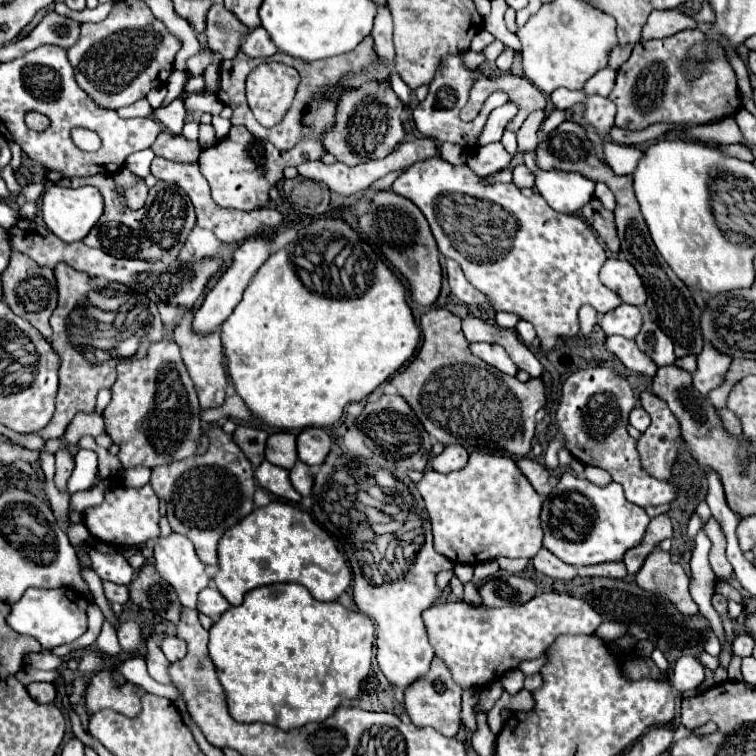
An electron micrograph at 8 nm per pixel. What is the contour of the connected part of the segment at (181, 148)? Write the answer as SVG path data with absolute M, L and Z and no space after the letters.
M161 131L157 135L151 149L157 157L171 159L175 163L195 163L197 155L199 155L197 143L187 143L185 137L171 135L171 133L165 133L165 131Z

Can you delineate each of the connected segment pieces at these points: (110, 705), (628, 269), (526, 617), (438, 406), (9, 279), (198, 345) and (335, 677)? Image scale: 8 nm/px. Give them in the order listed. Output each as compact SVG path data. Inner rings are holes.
M99 671L93 675L87 689L87 715L93 715L101 709L113 709L127 717L135 717L141 713L141 695L133 683L123 683L121 687L113 679L109 671Z
M609 257L605 261L605 265L601 267L599 279L605 287L609 287L611 291L615 291L623 303L641 307L647 299L645 287L641 283L641 277L637 275L637 271L619 257Z
M541 593L535 595L531 601L519 607L485 607L485 605L469 605L465 601L455 603L435 603L429 609L423 611L423 623L427 629L429 643L435 649L435 655L445 661L445 665L451 671L453 681L463 689L479 689L495 679L503 677L503 673L517 669L523 661L531 661L541 657L559 635L591 635L599 625L601 617L599 613L585 603L583 599L571 597L567 593Z
M435 307L427 311L421 317L421 333L423 343L417 353L417 357L409 363L409 367L403 373L397 373L391 383L397 387L397 393L409 403L413 413L423 423L425 431L445 447L449 445L463 445L469 453L481 451L481 453L509 453L515 457L527 457L531 451L531 439L533 439L533 427L535 427L535 413L545 405L545 385L541 379L529 379L527 383L521 383L517 377L505 375L497 371L495 367L487 365L481 359L475 359L475 355L469 353L467 339L461 331L461 319L453 315L445 307Z
M13 253L7 269L1 273L3 283L3 301L23 319L27 319L45 339L51 337L51 325L49 317L55 311L57 305L57 287L55 287L55 275L49 267L39 267L33 263L27 255Z
M189 313L181 319L181 323L175 329L175 341L181 349L183 363L185 363L187 371L195 383L195 391L199 395L201 409L221 407L225 403L225 397L227 397L227 377L225 377L225 369L223 369L223 359L221 359L221 339L219 339L217 331L213 335L209 335L209 339L199 339L201 335L193 335L193 331L189 331L191 317L193 315Z
M275 583L275 585L265 585L265 587L257 587L253 591L249 591L245 595L245 601L239 607L229 607L209 629L209 657L217 669L217 679L225 691L227 697L227 705L229 705L229 713L235 721L241 723L269 723L273 727L279 727L283 731L293 731L299 729L307 723L313 721L325 721L329 715L333 715L333 711L341 705L343 699L355 699L359 695L361 689L361 681L367 677L369 669L371 669L371 647L373 647L373 639L375 639L375 631L373 631L373 621L367 619L367 615L361 615L357 611L349 611L343 605L339 605L337 601L333 603L321 603L317 599L311 597L311 593L307 591L307 587L297 585L297 583Z

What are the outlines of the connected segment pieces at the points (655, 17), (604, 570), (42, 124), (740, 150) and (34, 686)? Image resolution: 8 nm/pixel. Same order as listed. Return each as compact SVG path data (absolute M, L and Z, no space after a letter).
M653 11L643 27L643 39L661 39L675 35L683 29L699 29L705 33L711 25L713 23L697 23L693 17L679 11Z
M613 561L613 563L579 567L579 575L581 577L615 577L615 579L621 579L627 575L627 569L625 569L623 561Z
M27 111L27 113L25 113L25 123L27 123L27 127L31 127L33 131L45 131L51 121L49 121L49 117L45 117L43 113Z
M717 145L725 155L743 159L743 161L753 161L753 155L743 147L743 145Z
M29 683L27 693L37 703L53 703L55 701L55 687L53 683Z

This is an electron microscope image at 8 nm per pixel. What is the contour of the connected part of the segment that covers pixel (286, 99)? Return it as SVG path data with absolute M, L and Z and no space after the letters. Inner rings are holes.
M281 63L259 65L247 77L247 101L255 119L275 127L287 115L299 85L299 73Z

